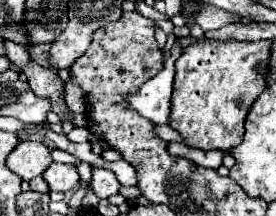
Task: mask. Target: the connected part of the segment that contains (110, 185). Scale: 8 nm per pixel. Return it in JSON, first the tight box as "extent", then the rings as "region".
{"extent":[91,169,121,199],"region":[[[93,169],[91,187],[95,189],[97,197],[105,199],[105,197],[111,197],[111,195],[117,195],[119,189],[121,189],[121,183],[117,181],[117,177],[115,177],[113,171],[107,171],[107,169]]]}

